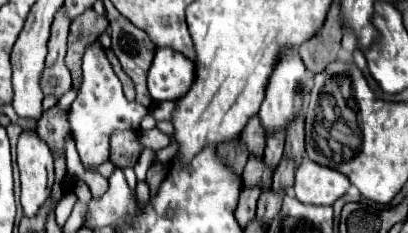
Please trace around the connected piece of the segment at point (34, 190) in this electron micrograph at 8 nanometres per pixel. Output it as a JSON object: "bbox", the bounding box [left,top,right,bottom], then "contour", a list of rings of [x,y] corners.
{"bbox":[18,132,55,216],"contour":[[[22,132],[18,140],[18,170],[22,184],[24,216],[36,216],[40,206],[48,200],[55,182],[54,158],[50,148],[38,140],[34,132]]]}

